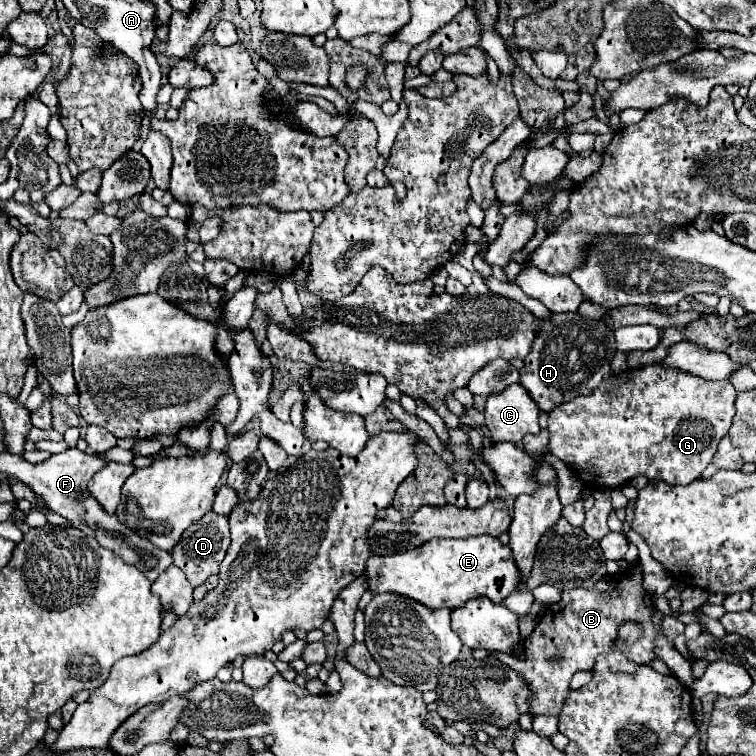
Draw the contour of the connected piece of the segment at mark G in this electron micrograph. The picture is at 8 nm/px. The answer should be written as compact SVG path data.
M651 364L651 366L641 366L641 368L631 368L627 372L621 372L621 374L611 374L607 378L607 382L603 380L603 384L599 388L595 388L595 392L591 392L589 396L577 396L573 398L571 402L565 402L557 408L553 408L549 412L549 436L551 436L551 452L563 462L567 464L575 476L581 480L581 484L585 488L619 488L623 484L627 484L631 478L635 476L647 476L649 480L663 480L671 486L687 486L691 484L695 478L699 478L703 474L703 470L707 468L707 464L711 462L711 458L715 456L717 452L717 444L719 440L727 434L727 430L731 428L731 422L733 422L733 416L735 416L735 396L737 396L737 390L733 388L733 384L729 380L703 380L695 374L687 374L683 370L671 370L669 366L663 366L663 364Z

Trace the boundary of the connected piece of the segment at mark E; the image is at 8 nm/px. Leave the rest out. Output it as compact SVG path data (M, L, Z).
M473 536L463 540L435 538L419 548L391 556L371 556L365 564L365 578L369 580L367 592L371 594L399 594L435 608L459 608L467 600L487 596L495 604L501 604L509 592L519 584L519 570L511 558L509 546L503 546L493 536Z

